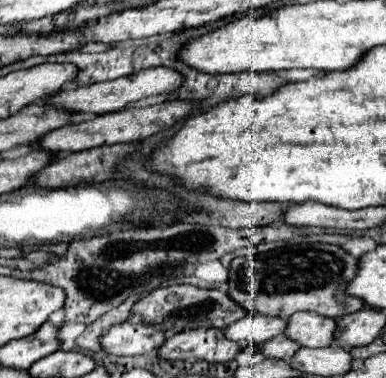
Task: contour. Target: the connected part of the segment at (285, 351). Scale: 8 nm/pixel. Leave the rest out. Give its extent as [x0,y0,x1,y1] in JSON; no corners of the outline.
[258,334,298,360]

